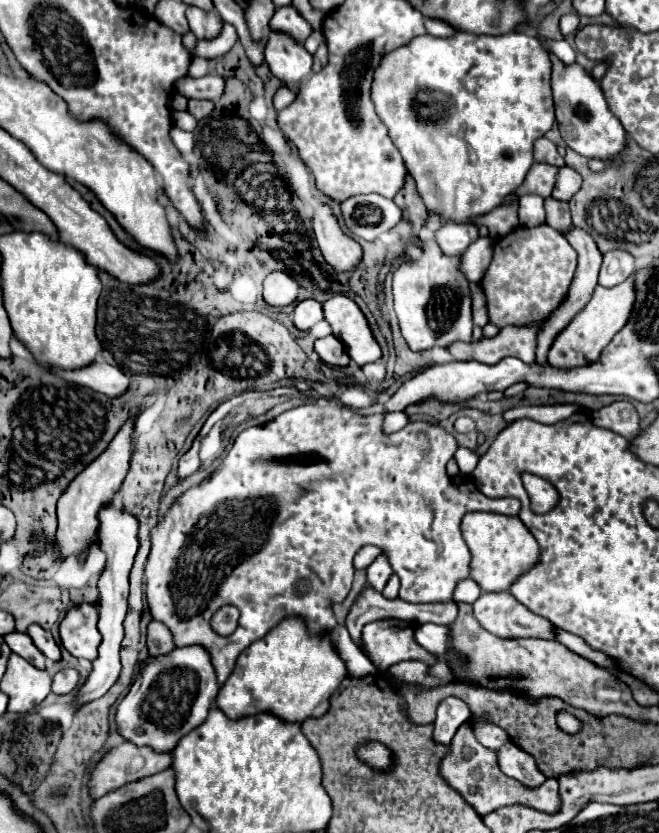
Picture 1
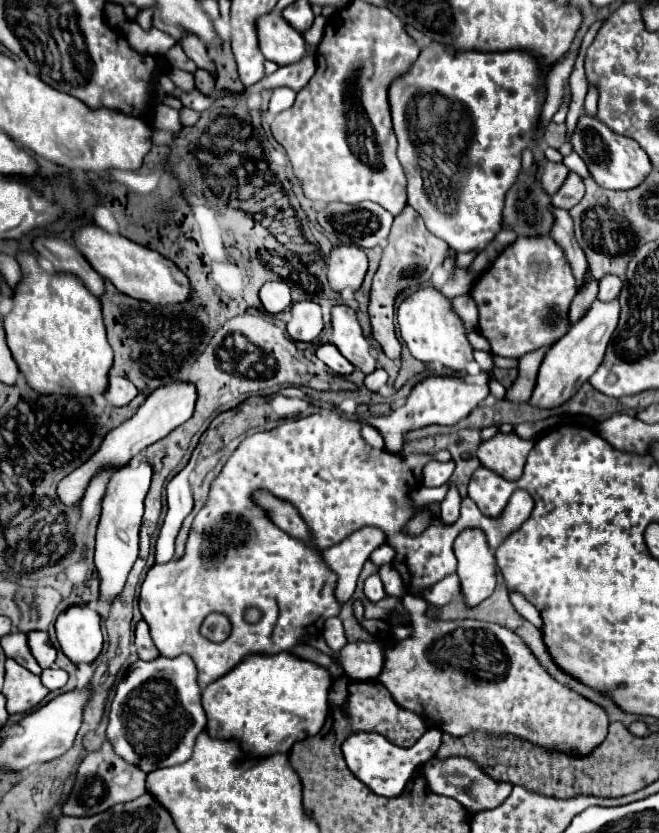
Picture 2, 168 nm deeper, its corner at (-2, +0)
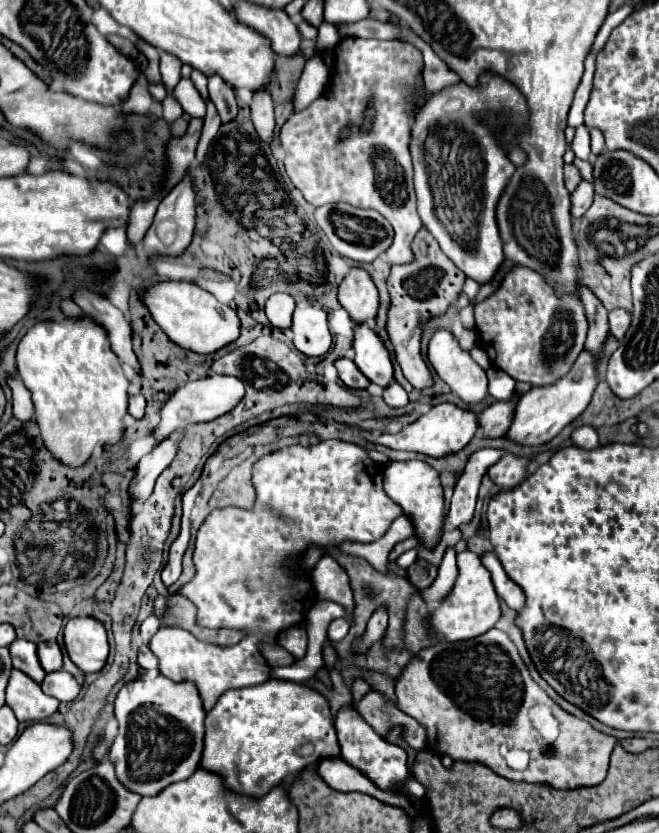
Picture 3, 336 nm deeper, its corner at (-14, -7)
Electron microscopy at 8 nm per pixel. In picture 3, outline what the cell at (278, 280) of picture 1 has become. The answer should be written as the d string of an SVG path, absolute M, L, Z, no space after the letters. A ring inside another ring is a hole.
M274 293L266 301L266 317L268 321L278 327L278 329L288 329L292 323L292 313L294 313L294 299L286 293Z

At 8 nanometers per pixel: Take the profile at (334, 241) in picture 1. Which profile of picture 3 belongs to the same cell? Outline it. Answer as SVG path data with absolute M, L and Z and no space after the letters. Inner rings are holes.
M350 269L338 291L340 305L350 313L354 323L366 323L376 319L378 291L364 269Z

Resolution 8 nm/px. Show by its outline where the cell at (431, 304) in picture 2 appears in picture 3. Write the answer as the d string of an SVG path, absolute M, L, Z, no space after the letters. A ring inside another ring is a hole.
M436 331L428 345L428 359L440 379L466 403L474 405L486 399L488 379L486 373L474 363L468 351L460 349L458 341L448 331Z

